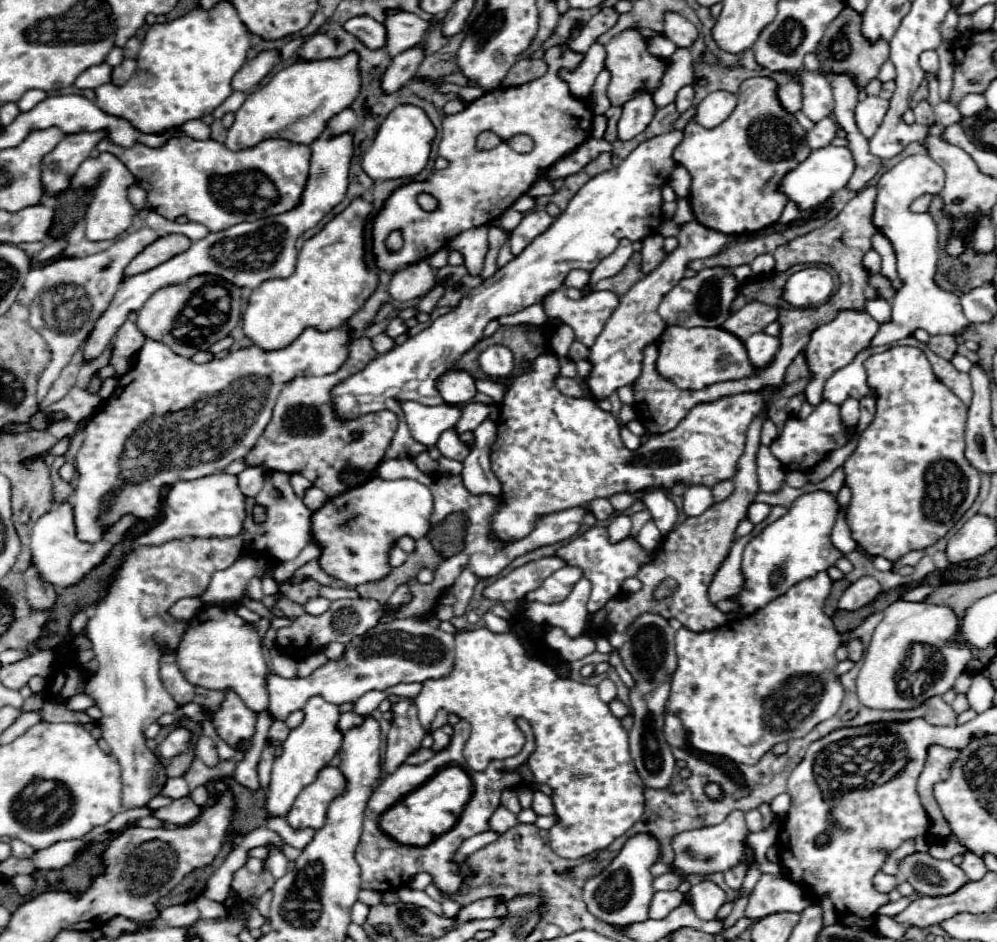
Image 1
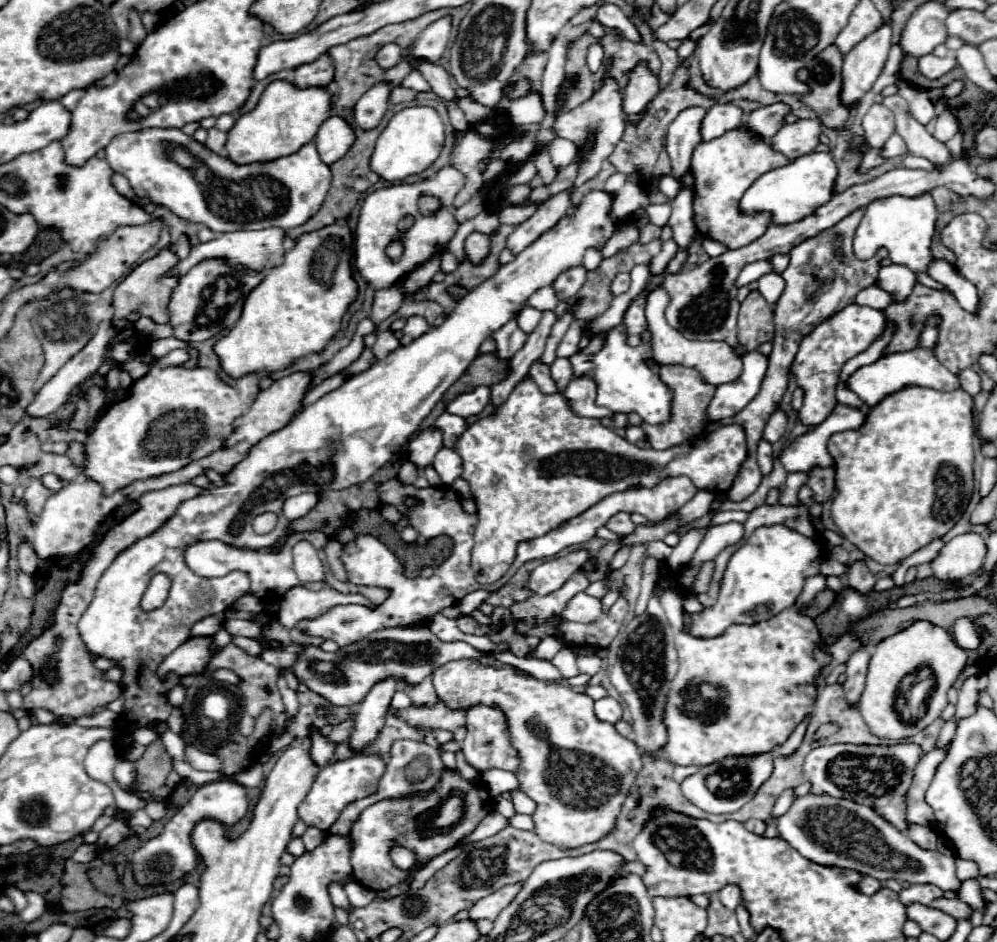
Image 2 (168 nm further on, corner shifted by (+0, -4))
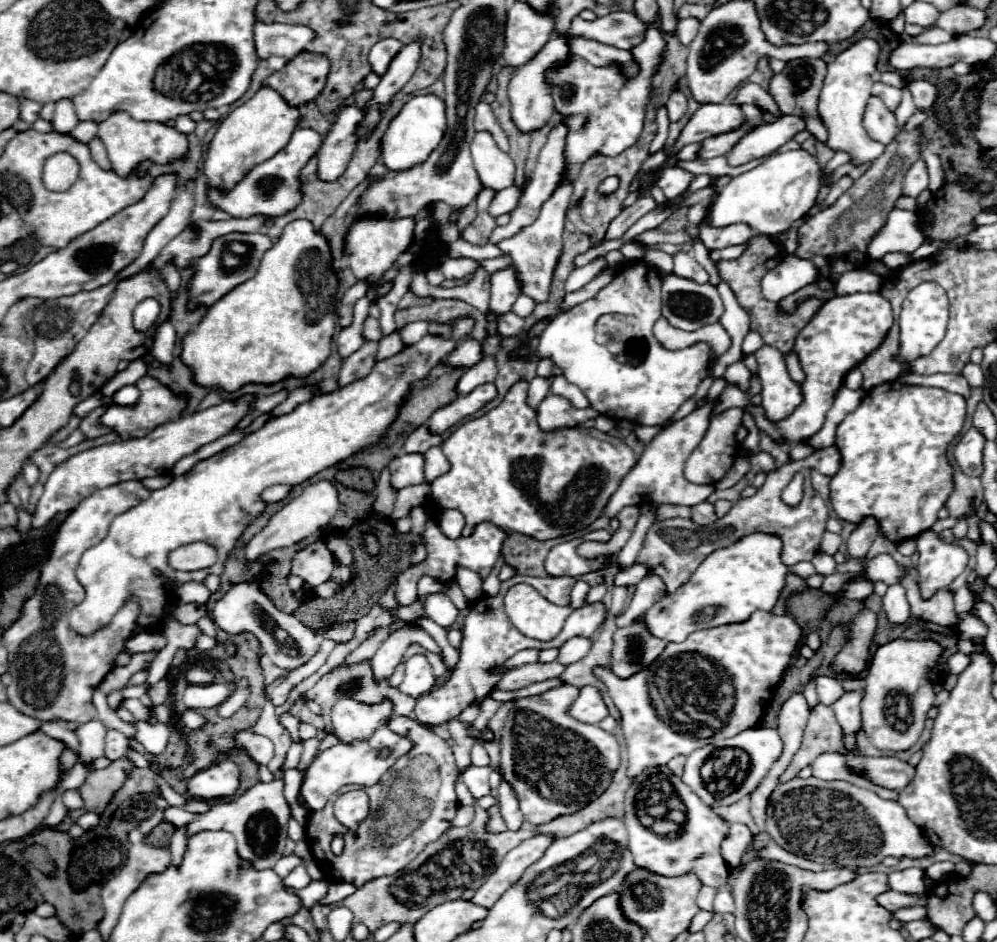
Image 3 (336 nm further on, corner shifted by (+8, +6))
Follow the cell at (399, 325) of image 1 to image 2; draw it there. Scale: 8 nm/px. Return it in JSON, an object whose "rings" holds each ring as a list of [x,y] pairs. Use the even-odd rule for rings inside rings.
{"rings":[[[386,329],[386,331],[380,331],[380,333],[378,333],[378,341],[374,343],[372,351],[374,351],[374,355],[376,355],[378,359],[382,359],[382,357],[386,357],[390,351],[394,351],[398,345],[400,345],[400,339],[394,335],[392,329]]]}

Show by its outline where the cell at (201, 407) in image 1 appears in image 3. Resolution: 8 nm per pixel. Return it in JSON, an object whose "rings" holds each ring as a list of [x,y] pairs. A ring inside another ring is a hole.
{"rings":[[[142,377],[136,387],[140,389],[140,401],[134,407],[120,407],[120,405],[110,405],[106,409],[106,413],[102,415],[102,423],[112,427],[114,431],[122,433],[122,435],[130,435],[130,437],[144,437],[146,433],[150,433],[154,427],[166,423],[166,421],[174,421],[180,417],[180,411],[186,405],[184,397],[176,397],[168,387],[164,387],[162,383],[158,383],[152,377]]]}

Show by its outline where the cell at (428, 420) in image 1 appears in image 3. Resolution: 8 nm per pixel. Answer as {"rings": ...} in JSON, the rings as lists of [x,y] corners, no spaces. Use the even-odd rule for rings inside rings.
{"rings":[[[418,453],[398,455],[396,459],[390,461],[388,469],[392,473],[390,485],[396,491],[400,491],[400,489],[404,489],[408,485],[424,483],[424,459]]]}

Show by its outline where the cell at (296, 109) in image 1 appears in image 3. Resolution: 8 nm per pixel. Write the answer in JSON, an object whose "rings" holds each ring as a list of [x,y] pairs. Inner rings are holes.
{"rings":[[[262,87],[252,99],[248,99],[244,105],[236,107],[218,127],[214,139],[208,145],[208,155],[204,161],[204,187],[218,189],[218,191],[230,191],[242,177],[256,167],[258,163],[274,157],[278,151],[286,147],[290,141],[294,129],[298,127],[300,111],[292,105],[288,105],[274,89]]]}

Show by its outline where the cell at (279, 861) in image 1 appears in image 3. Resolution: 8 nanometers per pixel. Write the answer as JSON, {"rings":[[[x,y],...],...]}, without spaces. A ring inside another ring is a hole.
{"rings":[[[288,855],[288,857],[282,857],[278,863],[276,863],[276,871],[278,871],[278,875],[280,877],[286,877],[296,865],[304,865],[304,861],[302,859],[298,859],[296,855]]]}

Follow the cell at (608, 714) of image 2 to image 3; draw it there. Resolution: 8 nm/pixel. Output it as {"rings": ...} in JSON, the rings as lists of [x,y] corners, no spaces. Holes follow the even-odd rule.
{"rings":[[[582,687],[580,689],[580,695],[578,699],[574,701],[572,709],[570,709],[570,715],[582,723],[600,723],[606,715],[608,715],[608,709],[602,701],[602,695],[596,687]]]}

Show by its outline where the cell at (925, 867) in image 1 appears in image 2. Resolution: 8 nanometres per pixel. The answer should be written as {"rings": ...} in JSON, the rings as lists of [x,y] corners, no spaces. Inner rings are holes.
{"rings":[[[804,795],[792,803],[788,813],[776,819],[776,829],[782,839],[786,839],[800,855],[806,859],[820,863],[820,865],[834,865],[844,869],[854,869],[862,875],[870,875],[878,881],[896,879],[896,881],[908,881],[910,885],[936,885],[942,891],[946,889],[958,889],[960,879],[956,877],[954,857],[938,853],[938,851],[924,851],[918,845],[914,845],[902,831],[892,827],[888,821],[884,821],[872,807],[858,805],[846,799],[834,799],[828,795]]]}

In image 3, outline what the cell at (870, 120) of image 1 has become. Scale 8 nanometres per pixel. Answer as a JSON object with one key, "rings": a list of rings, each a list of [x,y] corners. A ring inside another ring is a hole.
{"rings":[[[870,97],[866,105],[864,129],[874,141],[880,141],[882,145],[888,145],[898,133],[898,123],[894,113],[886,109],[886,105],[878,97]]]}

